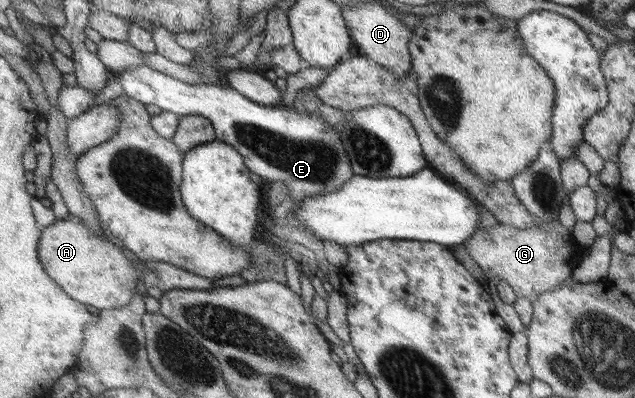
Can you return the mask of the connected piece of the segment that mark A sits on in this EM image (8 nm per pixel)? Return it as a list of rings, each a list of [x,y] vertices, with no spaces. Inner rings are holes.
[[[73,214],[44,228],[40,257],[47,271],[71,298],[95,311],[117,309],[131,303],[135,285],[143,276],[141,261],[133,263],[127,259],[119,247],[99,238],[98,234],[91,234]]]

